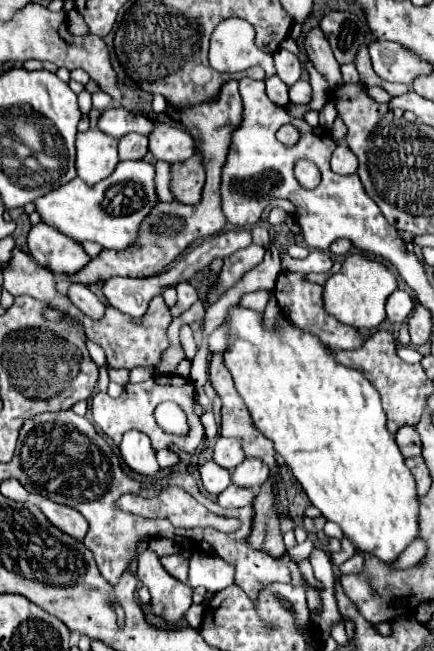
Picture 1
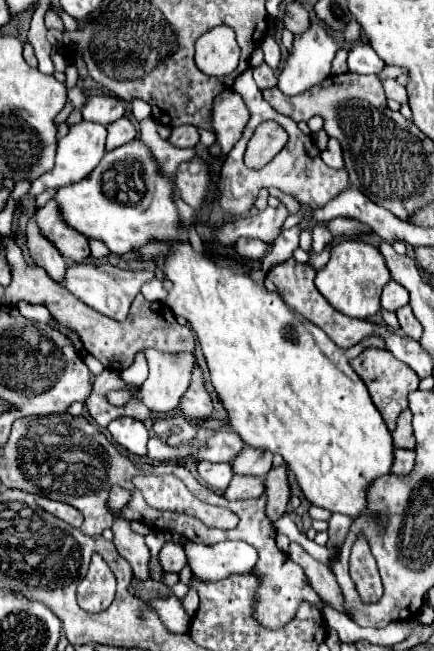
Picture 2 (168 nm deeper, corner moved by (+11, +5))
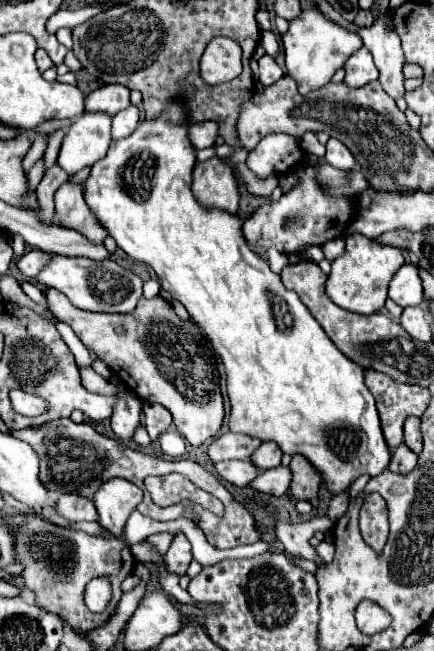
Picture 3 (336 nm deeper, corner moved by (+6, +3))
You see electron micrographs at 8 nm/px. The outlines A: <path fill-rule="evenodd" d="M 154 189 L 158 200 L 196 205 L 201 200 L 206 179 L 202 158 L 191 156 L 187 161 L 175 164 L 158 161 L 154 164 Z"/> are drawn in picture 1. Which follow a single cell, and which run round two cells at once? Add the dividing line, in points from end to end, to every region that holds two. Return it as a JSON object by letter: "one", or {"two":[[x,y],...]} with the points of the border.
{"A":{"two":[[170,164],[168,187],[174,199]]}}

